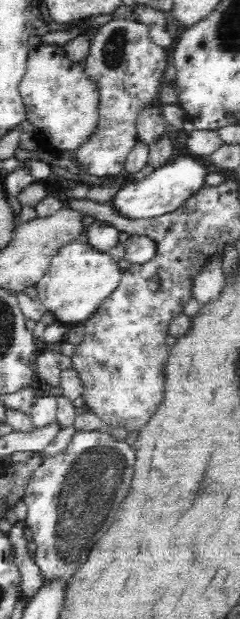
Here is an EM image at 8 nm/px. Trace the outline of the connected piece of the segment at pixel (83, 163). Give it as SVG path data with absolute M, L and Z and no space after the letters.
M112 19L97 29L93 39L89 40L88 55L84 59L83 72L91 82L95 82L99 97L97 97L97 123L90 137L75 149L75 160L79 166L86 168L89 175L95 177L111 177L124 169L127 155L138 141L136 130L137 118L142 109L158 105L157 97L161 85L164 84L164 71L168 66L168 50L151 42L150 27L129 19Z

